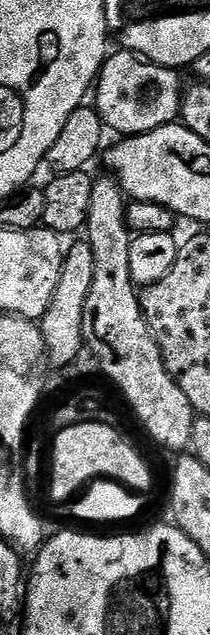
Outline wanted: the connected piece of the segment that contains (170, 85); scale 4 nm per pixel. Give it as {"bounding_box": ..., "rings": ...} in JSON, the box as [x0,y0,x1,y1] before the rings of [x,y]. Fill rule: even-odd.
{"bounding_box":[96,49,184,136],"rings":[[[119,49],[117,53],[111,53],[107,57],[101,72],[98,73],[96,83],[96,94],[98,90],[96,109],[102,118],[103,127],[107,131],[115,130],[118,136],[133,136],[171,125],[179,117],[182,109],[184,85],[182,86],[181,80],[178,79],[179,71],[169,66],[155,66],[153,62],[145,61],[128,50]]]}

